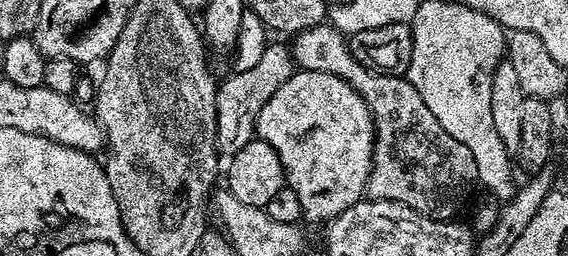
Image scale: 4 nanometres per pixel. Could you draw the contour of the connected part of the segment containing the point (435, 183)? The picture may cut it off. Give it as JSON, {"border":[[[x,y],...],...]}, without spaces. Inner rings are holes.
{"border":[[[330,24],[302,30],[290,39],[289,49],[298,69],[329,72],[349,83],[365,100],[375,122],[375,147],[366,197],[377,202],[405,204],[438,222],[454,219],[471,189],[476,189],[477,160],[473,160],[473,152],[461,140],[453,140],[437,124],[437,116],[429,112],[425,100],[421,100],[421,92],[406,77],[357,64],[348,39]]]}

